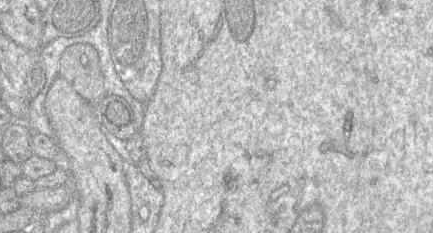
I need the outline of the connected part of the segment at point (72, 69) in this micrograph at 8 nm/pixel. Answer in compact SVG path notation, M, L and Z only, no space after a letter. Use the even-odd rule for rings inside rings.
M76 43L64 50L60 58L58 75L67 80L73 89L89 103L98 103L106 95L99 56L96 49L89 43Z

